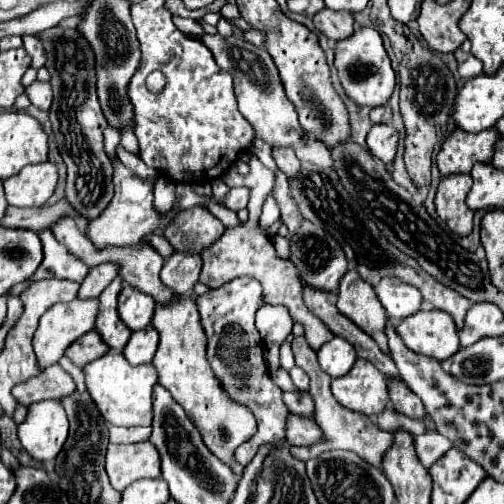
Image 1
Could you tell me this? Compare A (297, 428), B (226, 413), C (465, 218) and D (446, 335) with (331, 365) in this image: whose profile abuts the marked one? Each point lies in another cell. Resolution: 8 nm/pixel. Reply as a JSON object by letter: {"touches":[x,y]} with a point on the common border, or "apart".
{"A":"apart","B":"apart","C":"apart","D":"apart"}

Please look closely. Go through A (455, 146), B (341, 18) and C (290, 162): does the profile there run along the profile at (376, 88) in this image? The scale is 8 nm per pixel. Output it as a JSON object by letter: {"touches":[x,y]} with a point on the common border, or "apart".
{"A":"apart","B":{"touches":[348,36]},"C":"apart"}

